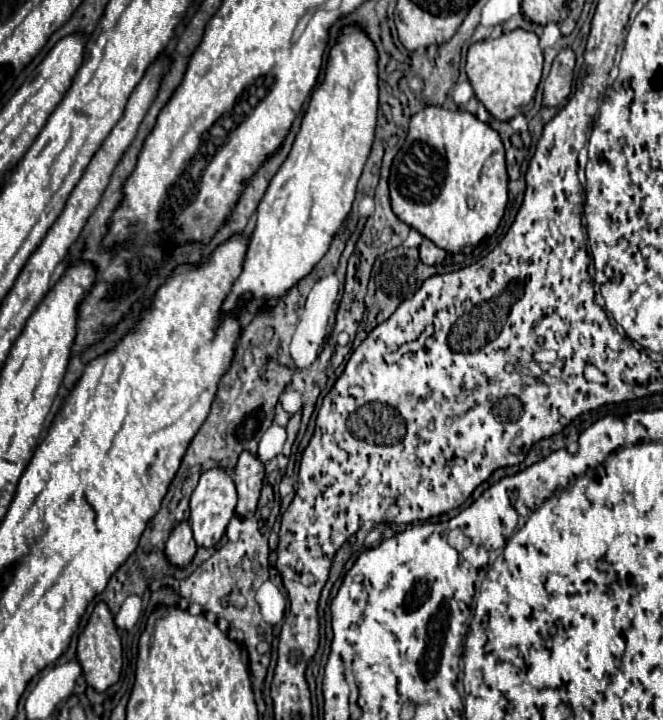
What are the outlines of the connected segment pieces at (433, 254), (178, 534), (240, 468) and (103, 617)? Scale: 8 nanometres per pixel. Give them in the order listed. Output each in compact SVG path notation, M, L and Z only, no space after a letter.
M424 239L422 245L420 245L420 259L426 263L426 265L436 265L440 261L444 261L446 257L446 251L440 249L438 245L434 245L430 239Z
M182 521L166 541L166 557L172 565L184 567L188 565L198 551L198 545L192 537L192 527L188 521Z
M244 451L236 465L236 489L238 489L238 507L236 513L242 517L252 517L260 501L262 483L264 483L264 463L250 451Z
M100 601L92 615L88 625L78 637L78 661L82 665L82 675L86 677L88 685L92 685L96 691L106 691L110 685L114 685L120 679L122 671L122 641L118 635L118 629L114 625L114 617L104 601Z

